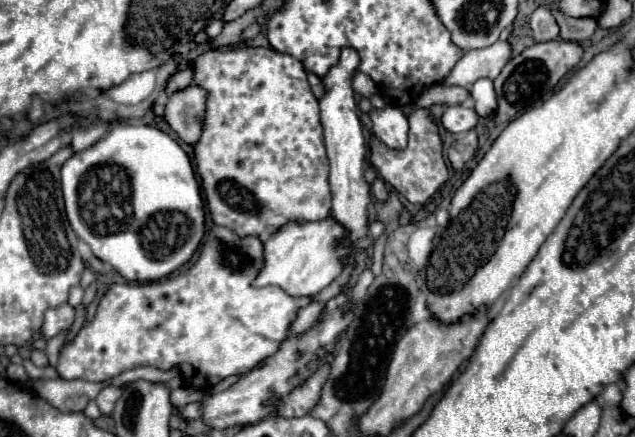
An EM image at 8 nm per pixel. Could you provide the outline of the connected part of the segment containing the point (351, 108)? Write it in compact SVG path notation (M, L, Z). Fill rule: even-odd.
M342 47L340 59L334 67L328 69L324 77L320 77L324 95L320 103L320 123L324 127L324 143L330 161L330 191L332 191L332 215L348 229L346 239L356 243L362 235L368 233L368 215L366 207L370 203L370 185L364 179L366 167L366 147L362 135L362 123L358 119L352 77L360 65L360 55L352 47Z

